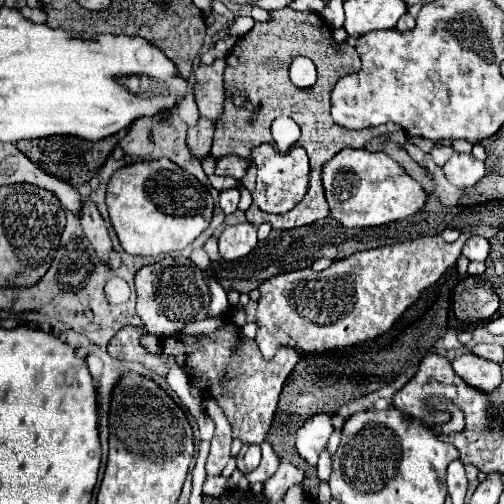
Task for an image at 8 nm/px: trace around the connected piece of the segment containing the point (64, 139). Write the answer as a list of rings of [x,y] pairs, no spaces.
[[[121,130],[119,136],[103,138],[99,142],[85,142],[85,140],[73,138],[73,136],[49,136],[49,138],[39,138],[39,140],[19,140],[17,148],[27,158],[31,158],[33,164],[37,164],[39,168],[43,168],[49,174],[55,174],[55,178],[61,178],[61,180],[69,182],[71,186],[81,186],[81,184],[89,182],[91,176],[103,166],[107,156],[113,152],[117,142],[125,134],[127,134],[127,130]]]

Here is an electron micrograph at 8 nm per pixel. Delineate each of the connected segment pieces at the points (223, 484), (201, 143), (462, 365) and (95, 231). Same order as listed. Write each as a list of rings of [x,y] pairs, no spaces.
[[[223,476],[207,478],[205,484],[203,484],[203,492],[205,492],[207,496],[221,496],[227,488],[229,488],[229,484],[227,484],[227,478],[223,478]]]
[[[201,116],[199,122],[193,128],[189,128],[187,144],[195,156],[203,158],[209,152],[213,142],[213,132],[215,132],[215,124],[211,118],[205,118],[205,116]]]
[[[469,352],[457,356],[451,364],[453,364],[453,370],[465,380],[465,384],[481,392],[493,392],[501,380],[499,364],[491,360],[483,360],[479,356],[471,356]]]
[[[83,200],[79,218],[81,218],[81,226],[83,226],[85,236],[91,240],[91,244],[93,244],[95,252],[99,254],[99,258],[107,264],[109,252],[111,252],[113,246],[111,246],[111,240],[109,240],[109,234],[107,234],[107,226],[105,226],[95,202]]]

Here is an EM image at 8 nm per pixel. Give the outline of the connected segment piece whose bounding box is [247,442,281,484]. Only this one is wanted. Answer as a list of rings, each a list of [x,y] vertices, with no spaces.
[[[267,442],[261,444],[261,452],[263,452],[263,462],[259,464],[259,468],[255,468],[253,472],[247,474],[247,480],[249,480],[250,484],[257,482],[264,484],[279,468],[281,460],[279,460],[279,456],[273,452],[273,448]]]

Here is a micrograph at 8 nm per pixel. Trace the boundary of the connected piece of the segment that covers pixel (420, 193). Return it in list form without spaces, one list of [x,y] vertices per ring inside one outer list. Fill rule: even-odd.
[[[345,148],[323,166],[323,186],[330,215],[343,226],[383,226],[405,220],[423,210],[427,194],[393,158],[385,152]]]

